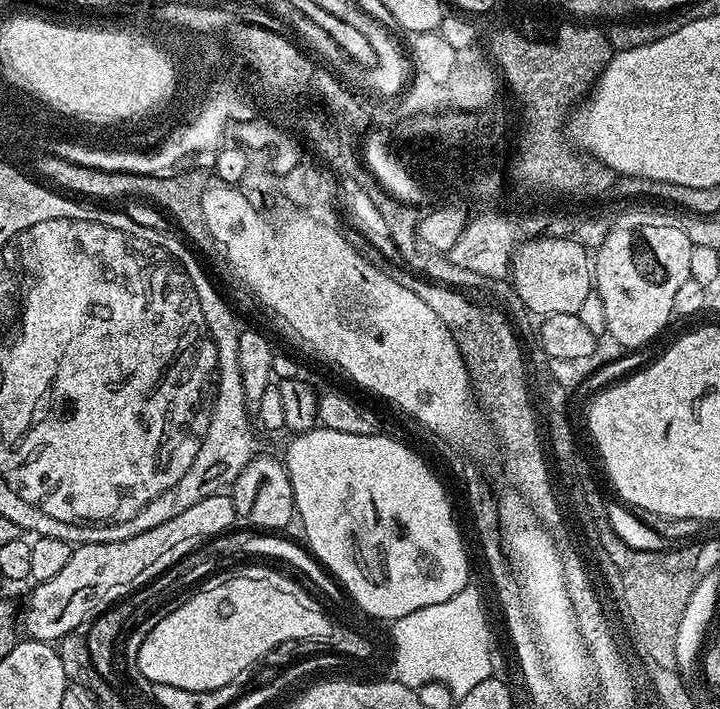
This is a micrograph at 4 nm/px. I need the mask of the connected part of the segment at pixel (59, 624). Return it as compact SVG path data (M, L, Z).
M217 494L194 502L174 518L122 542L94 542L77 544L72 549L70 562L50 582L36 584L28 596L28 605L22 608L22 628L33 640L59 642L69 632L75 632L80 623L107 611L125 597L147 587L182 558L198 549L208 540L227 533L237 523L231 495Z

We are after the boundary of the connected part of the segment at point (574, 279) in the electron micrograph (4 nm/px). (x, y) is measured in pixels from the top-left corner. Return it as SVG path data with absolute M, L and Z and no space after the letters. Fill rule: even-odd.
M547 234L526 241L512 253L510 283L515 288L521 304L537 318L554 314L578 314L582 310L582 301L594 291L594 264L590 259L589 249L578 242L568 240L567 236Z

